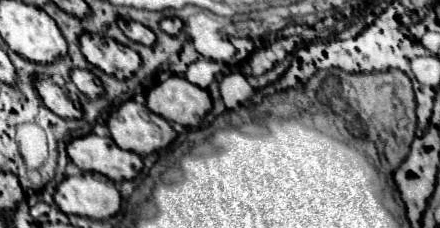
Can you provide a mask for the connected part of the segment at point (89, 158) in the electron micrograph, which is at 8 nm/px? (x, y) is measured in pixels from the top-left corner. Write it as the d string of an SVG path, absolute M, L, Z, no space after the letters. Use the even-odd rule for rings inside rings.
M96 134L76 138L68 144L70 160L84 172L98 172L114 182L132 180L142 170L142 158L116 146L112 138Z

